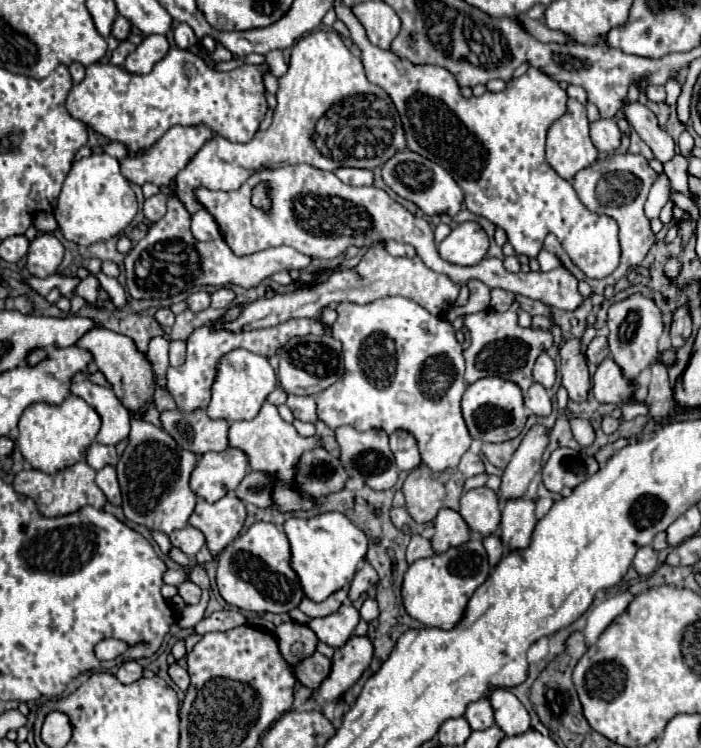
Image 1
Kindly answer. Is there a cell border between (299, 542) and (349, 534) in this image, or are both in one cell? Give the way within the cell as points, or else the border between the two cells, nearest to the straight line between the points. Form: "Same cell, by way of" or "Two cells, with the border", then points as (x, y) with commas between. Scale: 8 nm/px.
Same cell, by way of (299, 543)

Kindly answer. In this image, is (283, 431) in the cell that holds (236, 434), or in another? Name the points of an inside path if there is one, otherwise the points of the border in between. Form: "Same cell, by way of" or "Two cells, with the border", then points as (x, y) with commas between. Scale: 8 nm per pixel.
Same cell, by way of (259, 431)

